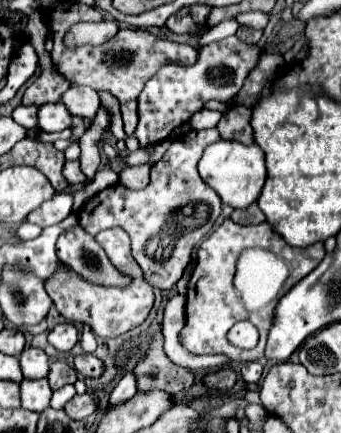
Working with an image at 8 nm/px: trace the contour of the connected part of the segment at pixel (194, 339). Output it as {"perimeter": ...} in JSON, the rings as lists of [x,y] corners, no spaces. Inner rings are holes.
{"perimeter":[[[225,219],[213,233],[211,237],[207,237],[205,241],[201,241],[199,251],[197,251],[197,263],[189,281],[189,291],[187,291],[187,323],[181,329],[181,339],[183,339],[183,347],[189,349],[191,353],[207,353],[207,355],[227,355],[231,361],[239,361],[239,363],[247,363],[247,361],[259,361],[263,357],[263,349],[265,349],[265,341],[267,341],[267,333],[271,327],[271,317],[273,317],[273,309],[277,305],[277,301],[273,301],[273,305],[267,305],[259,311],[251,311],[247,313],[243,309],[243,305],[239,305],[239,299],[233,291],[233,287],[225,285],[225,283],[233,283],[233,275],[235,275],[235,261],[239,257],[239,253],[247,247],[263,247],[271,253],[275,253],[277,257],[281,257],[283,261],[287,261],[287,267],[291,269],[291,277],[287,279],[287,285],[283,285],[283,293],[285,295],[297,281],[301,281],[305,275],[309,275],[325,257],[325,247],[323,243],[315,243],[309,245],[309,249],[295,249],[291,245],[287,245],[287,241],[283,241],[283,237],[271,229],[271,225],[259,223],[259,225],[237,225],[231,219]],[[237,321],[251,321],[257,331],[259,331],[259,343],[255,349],[245,351],[245,349],[231,349],[231,345],[225,341],[225,333],[237,323]]]}

